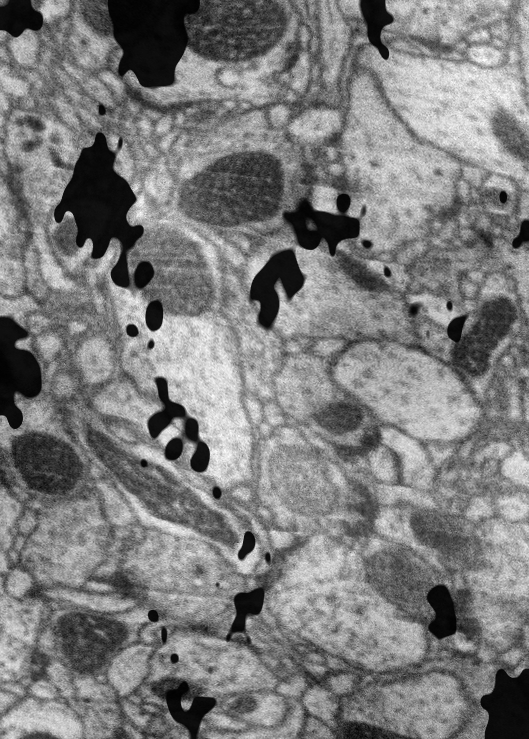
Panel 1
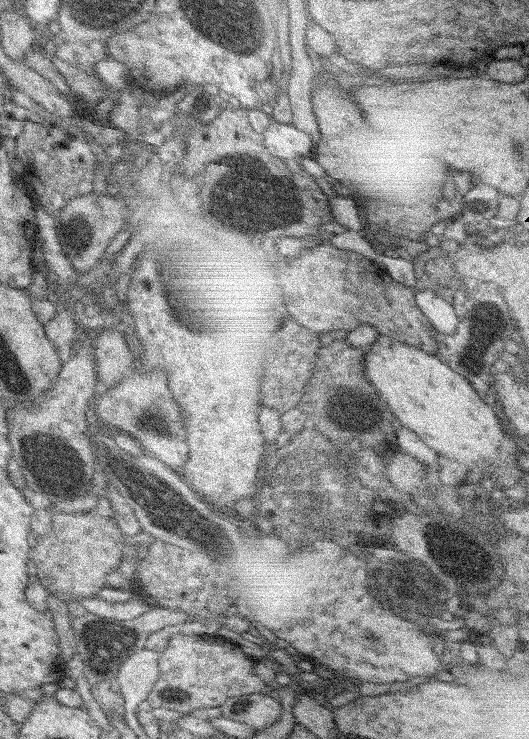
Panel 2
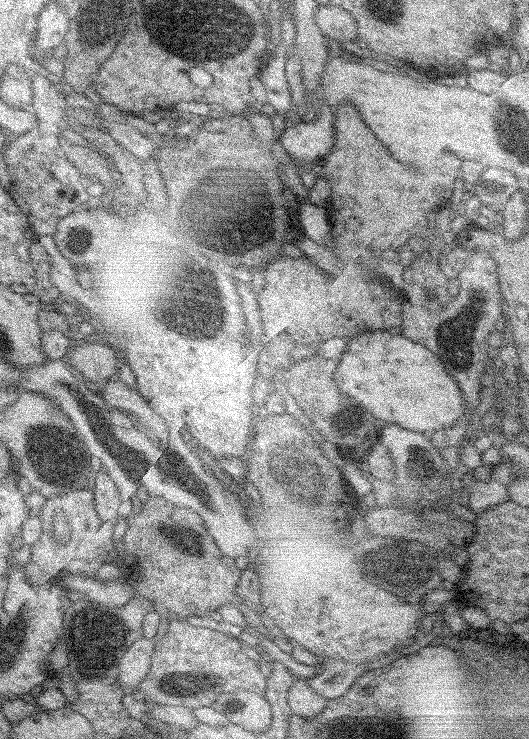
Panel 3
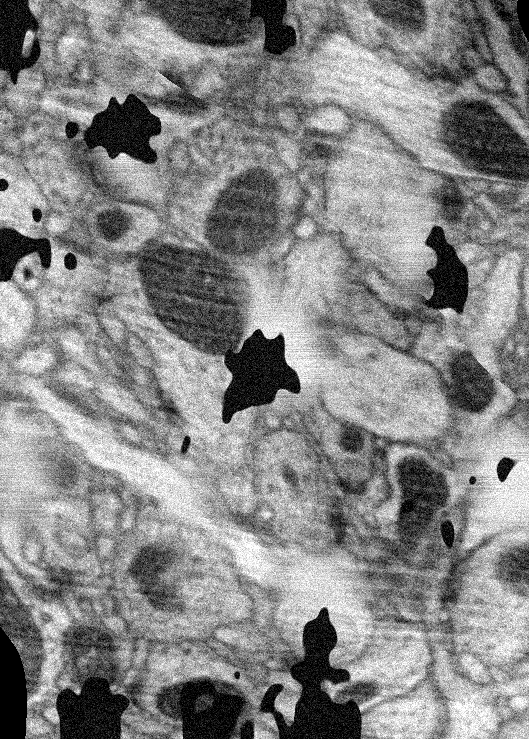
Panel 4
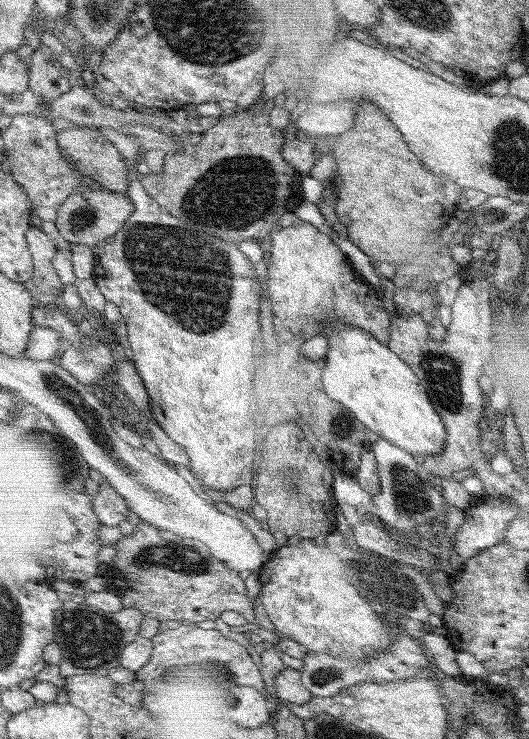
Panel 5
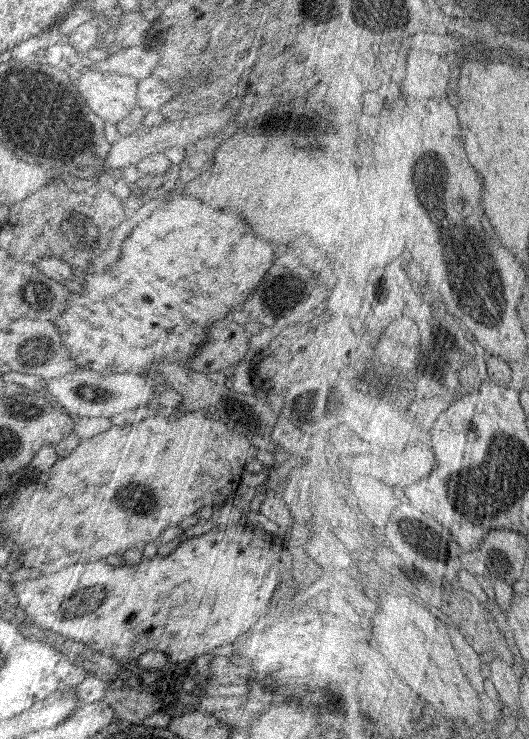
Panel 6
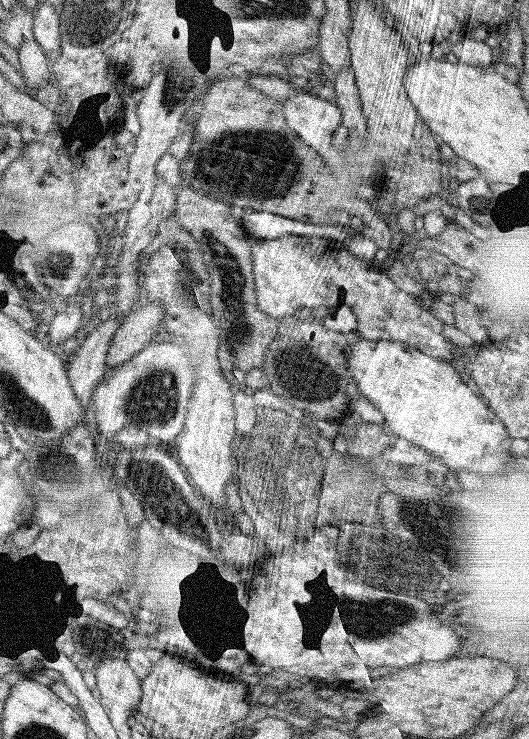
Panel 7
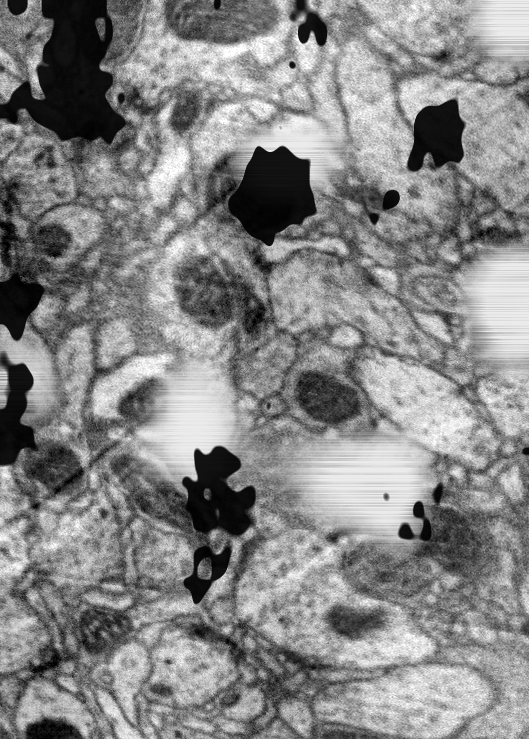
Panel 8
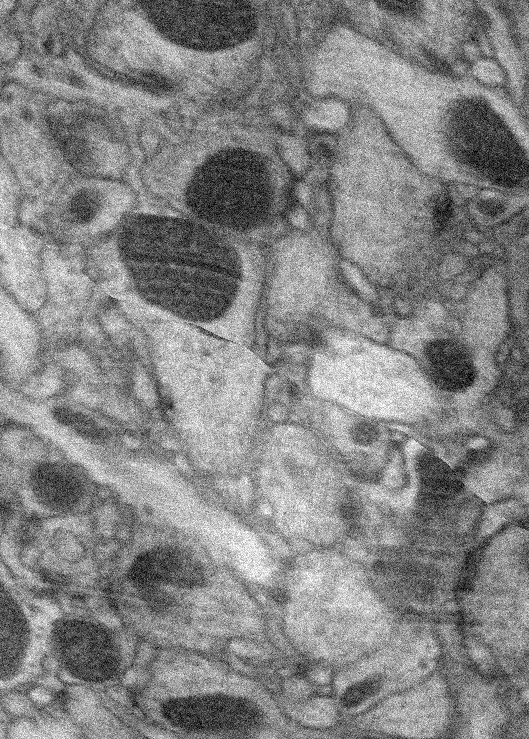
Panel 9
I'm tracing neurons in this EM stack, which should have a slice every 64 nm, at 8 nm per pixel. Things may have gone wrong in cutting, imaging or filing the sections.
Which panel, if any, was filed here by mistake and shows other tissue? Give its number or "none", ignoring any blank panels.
6

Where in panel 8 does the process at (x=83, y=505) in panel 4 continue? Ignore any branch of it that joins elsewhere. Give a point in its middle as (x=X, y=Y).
(x=75, y=558)

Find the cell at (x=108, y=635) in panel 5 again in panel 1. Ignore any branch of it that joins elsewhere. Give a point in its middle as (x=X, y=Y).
(x=87, y=640)

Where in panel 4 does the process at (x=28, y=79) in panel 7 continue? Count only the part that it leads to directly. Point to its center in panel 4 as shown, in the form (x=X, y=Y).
(x=21, y=95)

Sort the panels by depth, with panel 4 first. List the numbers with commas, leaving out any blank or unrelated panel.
4, 9, 5, 3, 1, 2, 8, 7

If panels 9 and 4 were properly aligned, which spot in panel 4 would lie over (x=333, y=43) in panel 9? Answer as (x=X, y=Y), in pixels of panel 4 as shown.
(x=332, y=51)

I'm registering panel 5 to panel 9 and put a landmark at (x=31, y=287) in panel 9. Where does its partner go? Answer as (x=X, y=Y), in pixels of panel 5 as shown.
(x=16, y=261)

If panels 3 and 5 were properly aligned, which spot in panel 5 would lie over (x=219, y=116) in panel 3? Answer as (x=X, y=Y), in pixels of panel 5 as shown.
(x=234, y=111)

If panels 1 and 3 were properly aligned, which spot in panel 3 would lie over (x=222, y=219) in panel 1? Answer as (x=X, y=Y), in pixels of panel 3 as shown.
(x=224, y=246)

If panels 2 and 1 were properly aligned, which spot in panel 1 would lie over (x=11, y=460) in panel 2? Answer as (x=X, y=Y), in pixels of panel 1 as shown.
(x=4, y=458)

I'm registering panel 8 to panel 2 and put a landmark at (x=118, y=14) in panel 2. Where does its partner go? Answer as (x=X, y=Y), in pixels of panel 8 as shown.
(x=118, y=42)

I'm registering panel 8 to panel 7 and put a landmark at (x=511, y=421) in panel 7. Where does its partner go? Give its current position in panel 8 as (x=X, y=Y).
(x=506, y=425)

